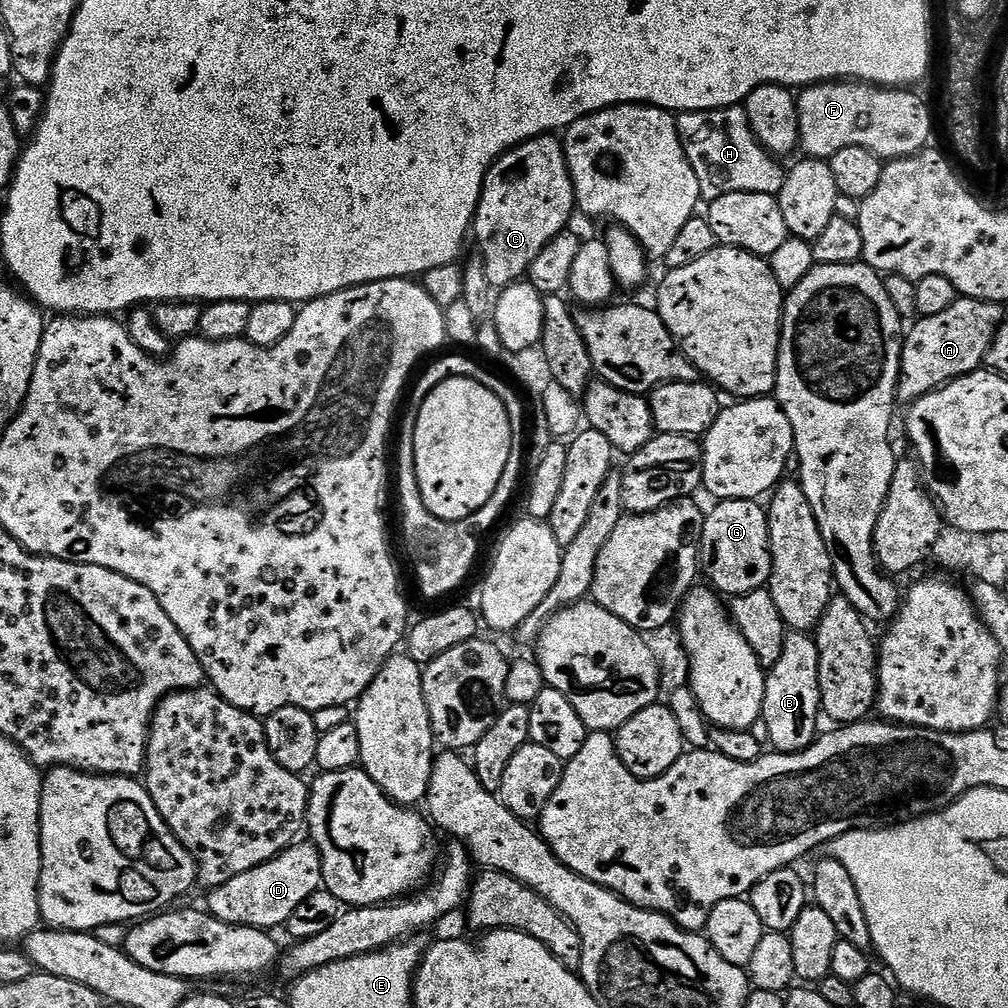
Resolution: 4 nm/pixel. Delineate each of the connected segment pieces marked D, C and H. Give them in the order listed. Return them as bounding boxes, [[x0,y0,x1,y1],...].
[[207,842,324,930],[474,135,576,290],[676,107,786,201]]

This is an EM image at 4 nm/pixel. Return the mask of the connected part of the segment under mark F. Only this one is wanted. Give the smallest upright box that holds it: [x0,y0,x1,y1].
[796,80,932,162]

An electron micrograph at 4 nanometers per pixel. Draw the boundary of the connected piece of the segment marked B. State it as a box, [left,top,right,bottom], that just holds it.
[762,631,820,752]

